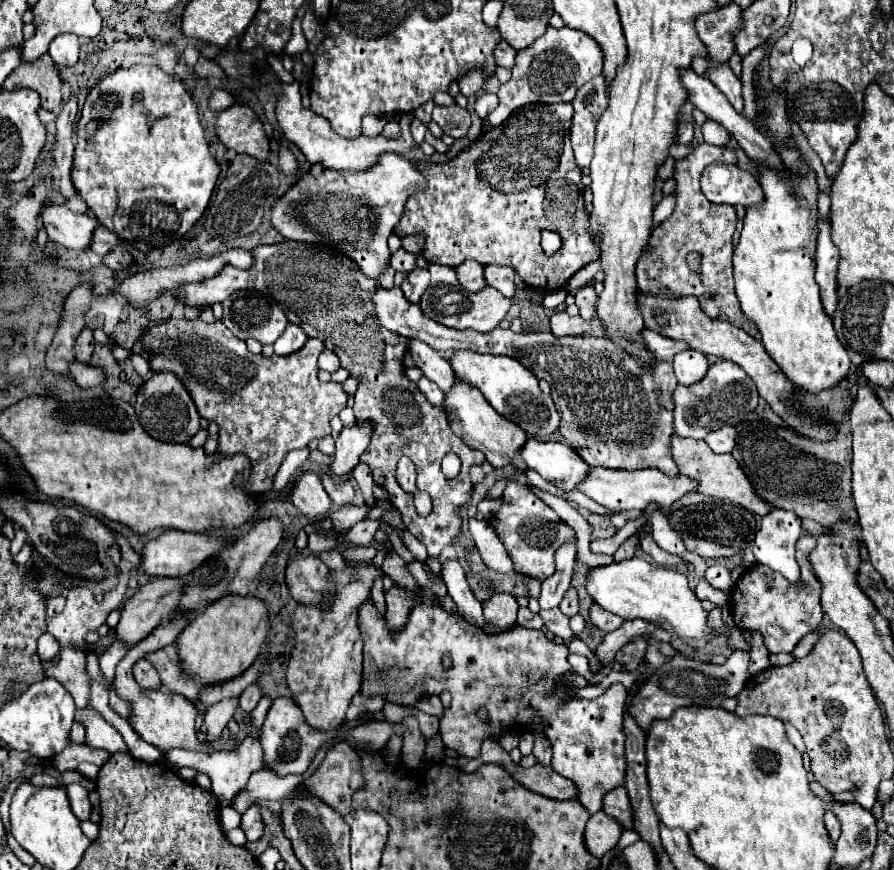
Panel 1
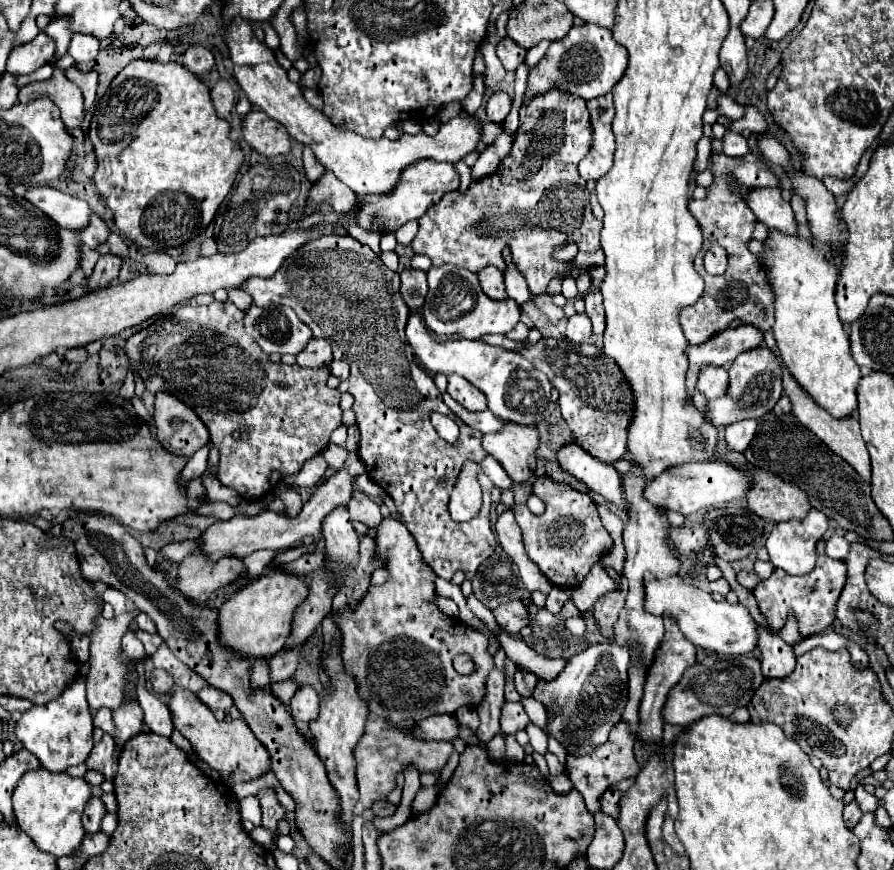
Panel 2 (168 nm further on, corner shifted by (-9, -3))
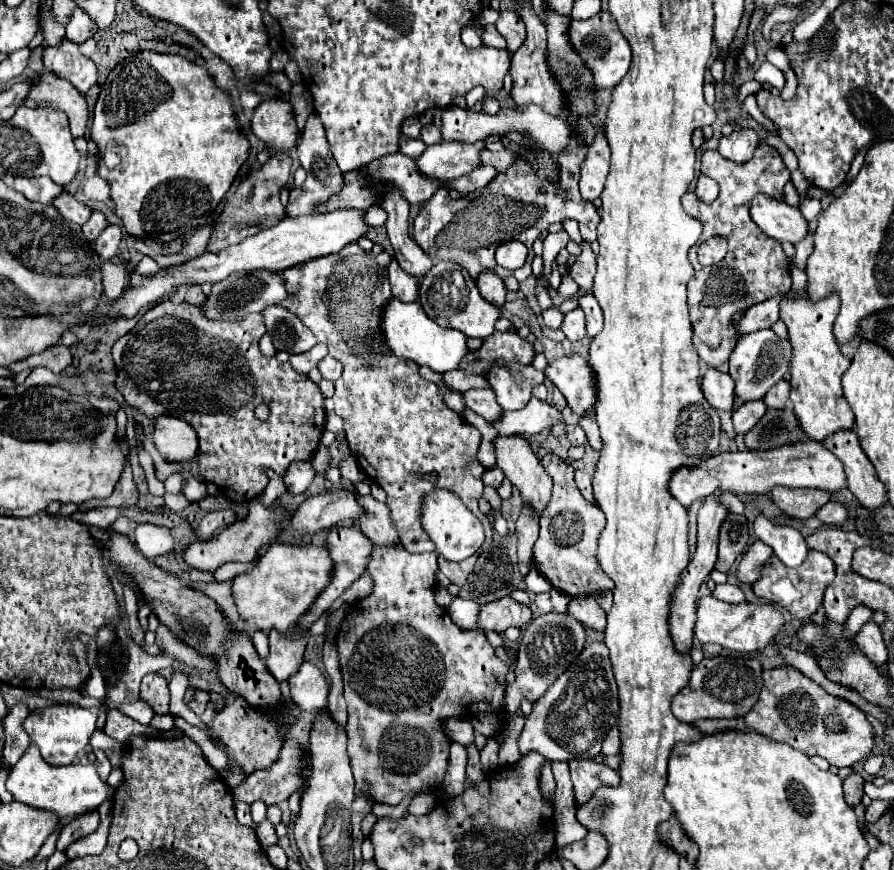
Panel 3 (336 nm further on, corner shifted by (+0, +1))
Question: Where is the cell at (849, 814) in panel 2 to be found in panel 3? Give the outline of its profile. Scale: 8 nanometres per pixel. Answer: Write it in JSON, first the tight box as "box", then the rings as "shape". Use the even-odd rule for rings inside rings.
{"box":[843,773,865,805],"shape":[[[851,773],[845,781],[843,781],[843,789],[845,789],[845,799],[849,805],[857,805],[861,803],[861,797],[863,797],[863,783],[865,779],[859,775],[859,773]]]}

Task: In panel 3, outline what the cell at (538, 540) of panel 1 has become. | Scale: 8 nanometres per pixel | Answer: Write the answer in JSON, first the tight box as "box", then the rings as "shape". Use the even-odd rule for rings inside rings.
{"box":[535,455,613,597],"shape":[[[543,455],[541,459],[547,473],[553,477],[553,497],[541,515],[541,533],[535,543],[535,567],[543,577],[569,597],[577,595],[597,595],[601,591],[611,591],[613,581],[603,573],[597,563],[597,539],[605,527],[605,513],[597,503],[587,501],[573,479],[573,467],[557,455]]]}

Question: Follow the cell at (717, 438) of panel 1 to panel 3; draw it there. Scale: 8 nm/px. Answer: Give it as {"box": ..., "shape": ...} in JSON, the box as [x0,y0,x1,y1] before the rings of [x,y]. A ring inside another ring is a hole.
{"box":[733,399,767,433],"shape":[[[759,399],[759,401],[747,401],[743,403],[735,413],[733,413],[733,425],[735,425],[735,431],[737,433],[747,433],[751,431],[751,427],[763,417],[763,413],[767,411],[765,403]]]}

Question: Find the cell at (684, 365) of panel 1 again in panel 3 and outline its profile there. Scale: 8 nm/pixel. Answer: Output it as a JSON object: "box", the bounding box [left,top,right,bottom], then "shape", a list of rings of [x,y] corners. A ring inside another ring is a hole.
{"box":[703,369,735,413],"shape":[[[709,369],[703,375],[703,393],[705,399],[721,411],[733,413],[735,411],[735,381],[731,379],[729,373],[717,371],[717,369]]]}

